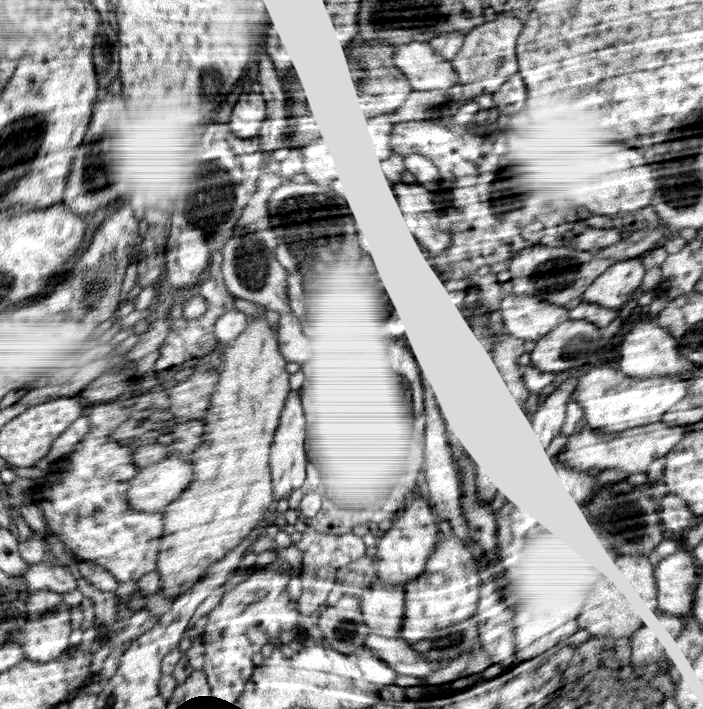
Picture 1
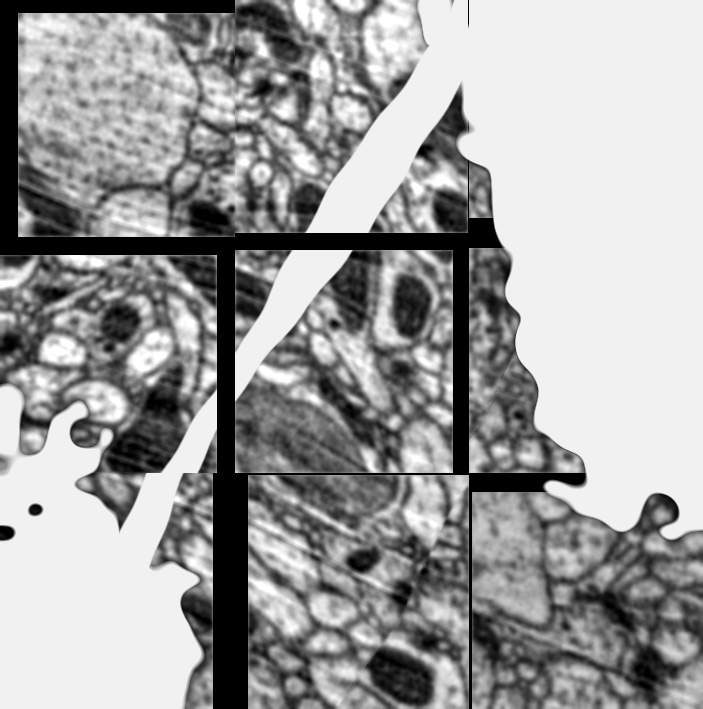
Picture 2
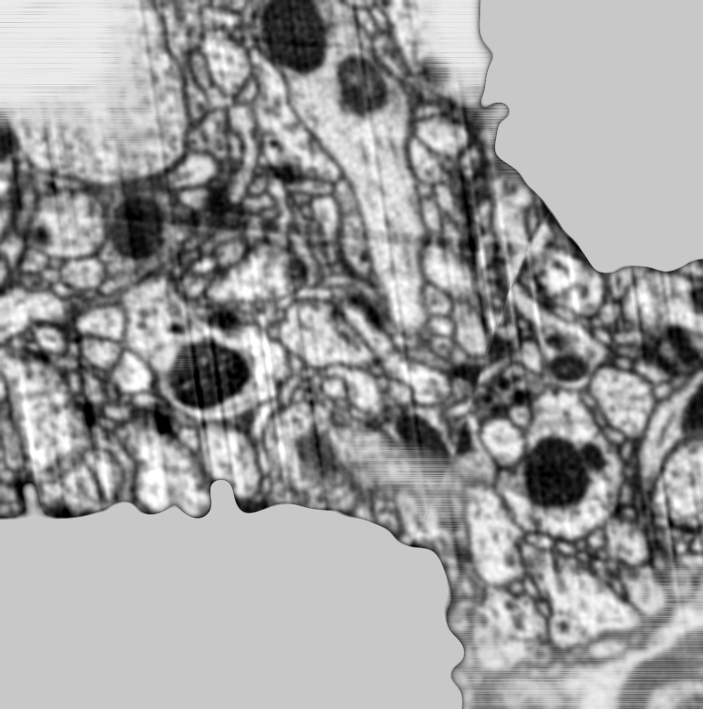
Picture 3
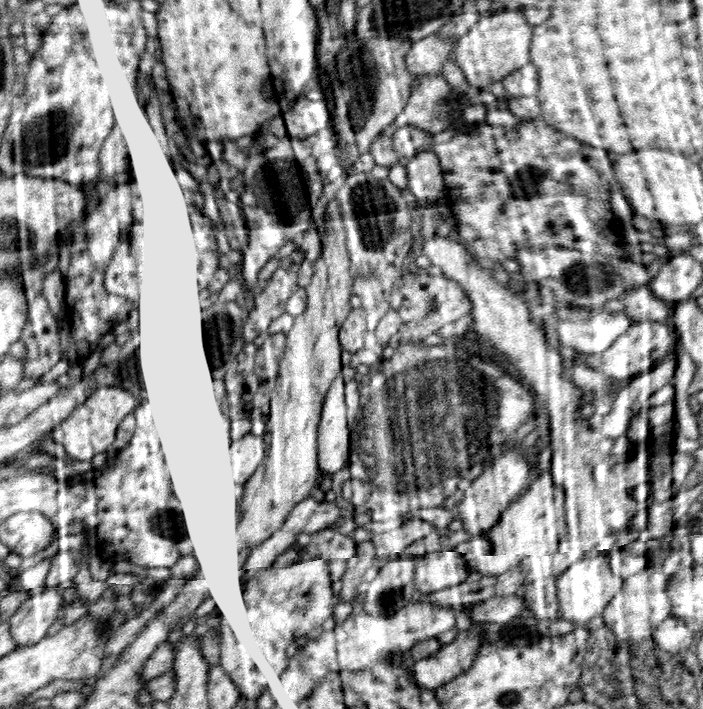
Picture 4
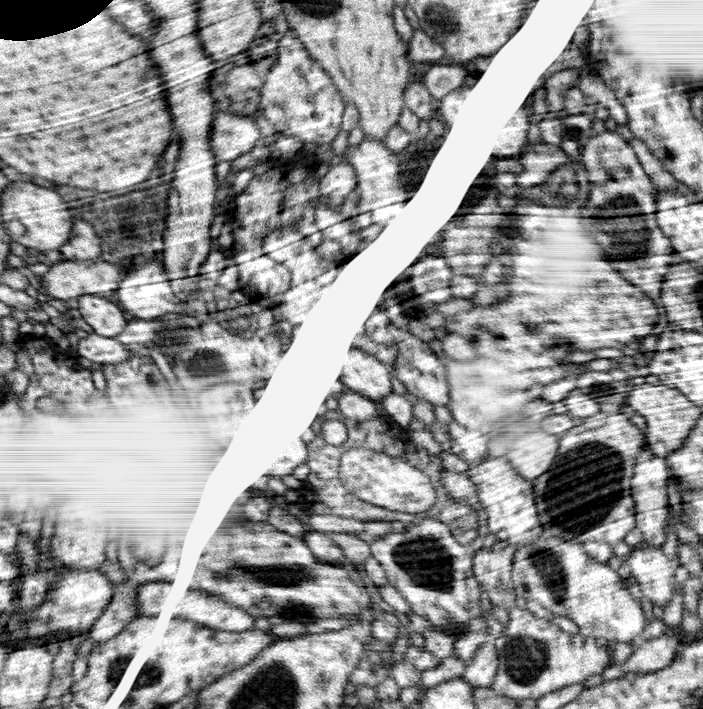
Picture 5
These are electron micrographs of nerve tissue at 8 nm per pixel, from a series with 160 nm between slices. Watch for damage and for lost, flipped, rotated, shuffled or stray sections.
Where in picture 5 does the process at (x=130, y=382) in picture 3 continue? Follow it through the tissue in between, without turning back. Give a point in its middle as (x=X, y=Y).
(x=100, y=350)

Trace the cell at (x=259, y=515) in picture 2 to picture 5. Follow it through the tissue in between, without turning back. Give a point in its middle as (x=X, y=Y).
(x=231, y=414)

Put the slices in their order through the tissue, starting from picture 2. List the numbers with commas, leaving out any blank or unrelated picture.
2, 1, 4, 3, 5

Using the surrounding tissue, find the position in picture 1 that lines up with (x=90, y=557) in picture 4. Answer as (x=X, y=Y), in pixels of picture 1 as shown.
(x=59, y=564)

